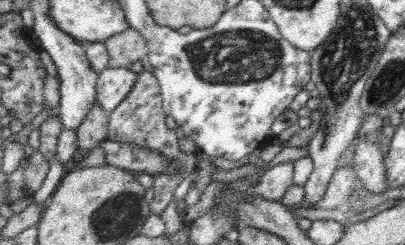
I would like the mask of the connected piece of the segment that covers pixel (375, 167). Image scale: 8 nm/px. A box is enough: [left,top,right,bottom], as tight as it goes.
[352,140,387,196]

